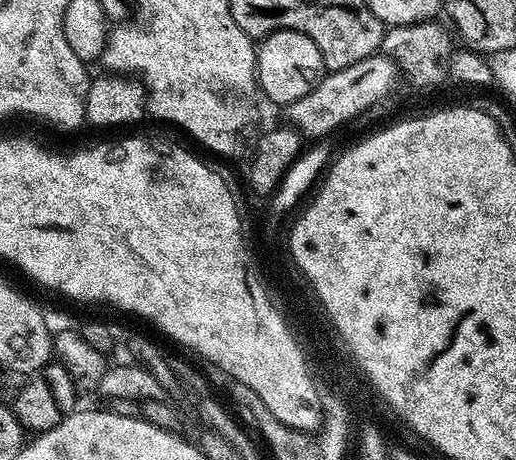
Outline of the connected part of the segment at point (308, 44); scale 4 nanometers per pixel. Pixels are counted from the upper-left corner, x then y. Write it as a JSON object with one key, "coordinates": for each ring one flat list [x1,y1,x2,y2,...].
{"coordinates":[[276,30,273,34,264,35,257,46,257,86,273,102,278,102,281,108,291,105,300,97,307,96,325,77,325,61,319,48,303,32,294,30]]}

